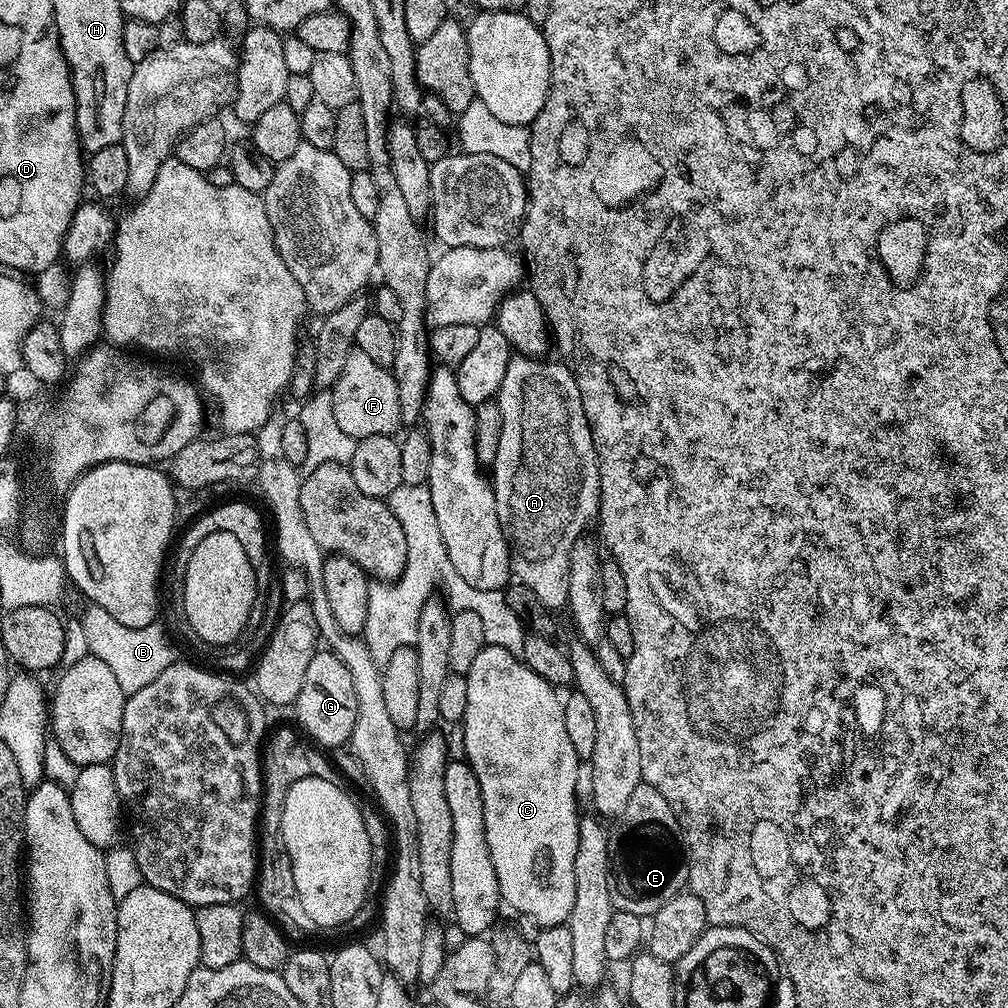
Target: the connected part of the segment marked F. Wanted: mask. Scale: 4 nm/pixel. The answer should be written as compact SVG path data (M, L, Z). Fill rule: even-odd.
M358 347L353 348L342 374L330 389L334 404L334 419L342 429L342 434L359 441L371 435L386 435L401 431L400 411L398 410L398 388L389 369L378 366L370 354L362 354Z

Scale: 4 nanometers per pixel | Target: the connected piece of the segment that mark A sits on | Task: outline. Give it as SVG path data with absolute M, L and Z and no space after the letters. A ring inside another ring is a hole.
M519 354L513 355L512 360L506 366L506 378L502 378L502 386L498 393L498 403L500 406L500 417L502 418L502 426L500 427L500 437L498 438L498 450L496 451L495 458L490 462L490 483L492 485L492 493L494 494L494 502L496 503L496 509L498 510L498 522L502 526L502 534L506 538L508 543L508 555L512 560L512 576L515 577L517 581L526 586L530 586L530 590L534 590L534 594L538 594L540 603L544 605L545 608L549 610L557 610L556 608L563 609L568 602L568 571L570 570L570 554L572 553L572 546L577 540L581 539L585 535L584 532L588 528L588 523L595 521L597 519L598 513L600 511L600 465L596 463L596 447L592 441L592 431L588 425L588 419L584 413L584 407L582 406L582 394L578 390L578 382L574 378L571 368L563 362L557 362L557 364L551 364L551 359L548 358L537 358L534 356L521 356Z

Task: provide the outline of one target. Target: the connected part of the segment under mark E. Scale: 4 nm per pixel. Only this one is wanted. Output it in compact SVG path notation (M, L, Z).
M641 782L634 790L634 794L630 794L630 802L622 806L622 810L614 817L611 824L607 829L610 902L615 911L650 918L658 910L662 910L662 906L666 906L670 898L685 891L688 882L688 861L682 851L681 841L674 831L676 824L674 810L670 802L666 802L666 798L662 798L662 794L654 790L654 786Z

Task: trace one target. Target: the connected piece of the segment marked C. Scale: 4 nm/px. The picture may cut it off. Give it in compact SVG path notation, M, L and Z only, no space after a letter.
M485 644L482 654L474 658L474 666L466 673L466 714L464 715L463 735L465 738L465 756L468 765L478 774L478 782L482 786L482 810L486 822L486 846L490 846L490 862L494 862L494 874L498 874L500 898L519 915L529 915L541 928L567 924L570 910L574 910L574 854L578 848L578 826L581 813L576 812L576 779L580 776L581 757L576 755L574 745L566 734L566 718L564 702L557 689L546 678L527 667L521 657L495 644Z

